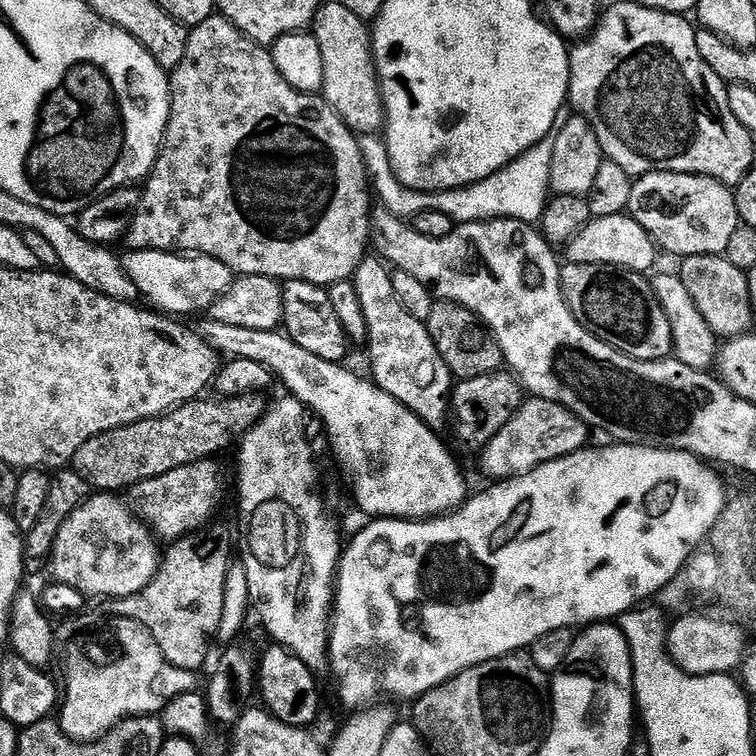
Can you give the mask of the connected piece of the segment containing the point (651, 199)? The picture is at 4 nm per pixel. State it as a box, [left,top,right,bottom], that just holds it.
[627,172,742,258]

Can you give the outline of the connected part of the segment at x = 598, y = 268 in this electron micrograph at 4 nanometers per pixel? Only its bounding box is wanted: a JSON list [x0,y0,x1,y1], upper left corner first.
[560,262,674,360]

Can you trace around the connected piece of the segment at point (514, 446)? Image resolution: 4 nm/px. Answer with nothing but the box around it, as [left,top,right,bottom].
[484,399,590,481]

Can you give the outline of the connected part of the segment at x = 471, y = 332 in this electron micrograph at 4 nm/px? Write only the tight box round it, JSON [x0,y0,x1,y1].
[427,300,505,381]

